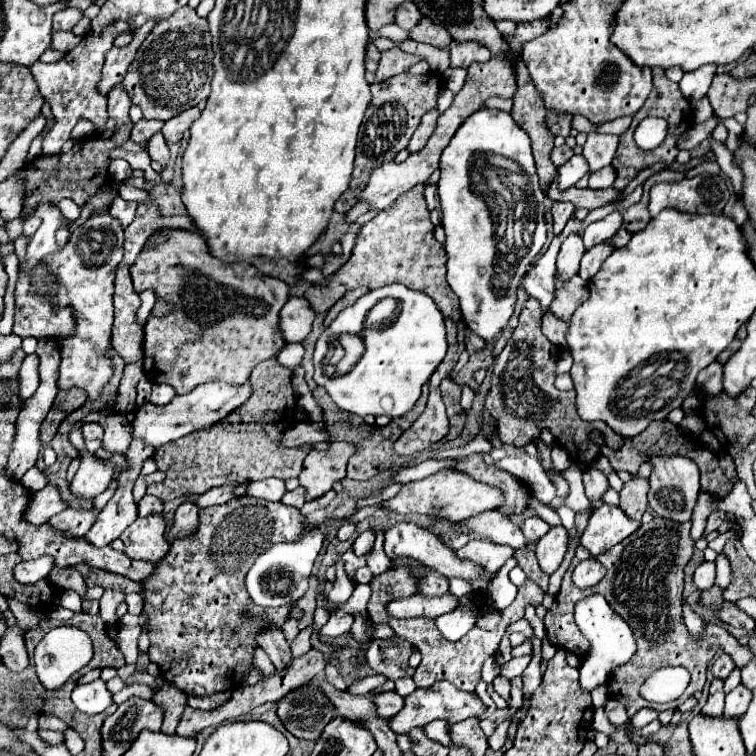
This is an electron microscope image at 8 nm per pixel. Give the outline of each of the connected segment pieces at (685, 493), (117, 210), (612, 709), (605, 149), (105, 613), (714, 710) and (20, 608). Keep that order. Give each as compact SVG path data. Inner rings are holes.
M652 456L650 462L654 470L648 478L648 484L650 484L648 508L662 518L668 518L674 522L688 522L700 492L698 466L694 464L694 460L688 460L686 456Z
M118 196L118 198L112 202L112 206L110 206L108 214L110 214L112 218L120 220L120 224L126 228L126 226L128 226L128 224L130 224L130 222L134 219L136 209L136 202L122 200L122 198Z
M608 700L606 706L604 706L606 714L608 714L608 720L614 724L614 726L622 726L628 722L628 714L626 714L626 708L618 702L618 700Z
M588 134L588 140L582 148L582 156L590 164L590 172L596 172L604 166L610 166L618 148L618 136L614 134Z
M105 590L99 600L99 615L106 624L115 624L119 621L116 611L124 598L123 592Z
M714 680L710 684L710 696L708 696L708 702L704 704L702 708L702 714L704 716L710 716L710 718L718 718L724 710L724 692L722 692L722 686L724 682L722 680Z
M6 598L6 602L8 602L8 606L10 606L10 612L16 616L16 624L18 624L22 630L32 630L32 628L38 626L38 622L40 622L42 616L34 614L30 606L26 606L24 602L20 602L20 600L16 600L16 598Z

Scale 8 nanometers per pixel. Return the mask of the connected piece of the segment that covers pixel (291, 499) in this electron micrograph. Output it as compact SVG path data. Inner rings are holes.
M296 488L292 492L286 492L282 498L280 498L282 504L286 506L294 506L294 508L302 508L304 504L304 488Z

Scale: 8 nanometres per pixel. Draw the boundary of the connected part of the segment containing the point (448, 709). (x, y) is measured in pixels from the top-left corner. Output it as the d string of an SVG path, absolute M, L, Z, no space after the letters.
M436 682L434 686L430 688L424 688L424 690L414 690L412 694L408 694L404 698L404 708L390 720L390 728L392 732L396 734L408 734L412 728L418 728L418 726L426 726L428 722L432 720L448 720L450 724L456 724L456 722L462 722L466 718L472 718L472 716L478 716L482 712L486 712L488 708L484 706L484 702L476 696L476 694L468 694L468 692L462 692L458 690L454 684L450 682Z

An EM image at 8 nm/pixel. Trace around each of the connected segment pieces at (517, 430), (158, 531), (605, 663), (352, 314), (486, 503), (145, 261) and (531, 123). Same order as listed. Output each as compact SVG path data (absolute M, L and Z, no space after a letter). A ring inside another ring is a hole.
M528 298L522 304L518 326L512 338L508 340L506 348L494 362L492 388L486 396L484 406L490 412L490 416L498 422L498 436L504 444L522 448L524 444L530 444L536 436L540 436L542 426L548 426L554 438L560 436L562 446L570 452L570 458L574 462L590 464L600 452L600 448L590 440L592 430L598 430L604 436L604 442L614 444L616 448L624 442L624 438L600 422L580 420L574 406L574 392L558 392L554 388L554 368L560 350L540 332L542 314L544 310L536 298Z
M148 516L134 520L134 524L122 532L120 540L124 542L126 554L130 558L160 562L170 550L164 532L166 532L164 516Z
M590 594L590 596L582 598L580 602L576 602L574 618L576 618L578 628L584 632L584 636L592 644L590 654L586 656L586 660L580 666L578 684L584 692L592 692L594 688L608 682L608 678L610 678L610 674L616 666L630 660L630 656L636 652L636 640L634 640L634 634L632 634L630 626L608 606L604 596L600 596L600 594Z
M390 284L380 290L368 292L366 296L356 300L356 304L344 308L338 314L338 318L320 334L314 350L314 368L316 368L314 382L322 386L330 394L334 404L344 412L358 414L362 418L368 414L398 418L404 416L408 410L412 410L412 406L420 396L422 384L428 382L436 366L442 362L446 348L448 346L446 346L444 316L436 308L434 300L430 300L430 296L426 296L424 292L414 292L402 284ZM386 296L400 300L400 316L384 330L366 330L364 318L368 310ZM344 332L360 336L364 340L366 350L360 362L352 368L352 372L338 378L328 378L322 370L324 366L322 360L328 352L328 344L334 338L338 338L338 334Z
M440 470L432 476L426 476L422 480L416 480L412 484L404 484L402 490L382 502L382 508L398 512L398 514L424 514L424 516L444 516L446 520L452 522L462 522L470 516L476 516L484 510L492 510L500 506L504 500L504 494L488 484L478 484L464 472L454 472L454 470Z
M156 228L156 232L166 234L166 240L162 244L158 244L158 246L144 246L144 250L140 252L140 258L130 268L132 284L134 284L134 290L138 294L144 292L144 290L154 290L156 298L168 300L168 304L172 304L172 312L168 316L150 314L148 322L144 324L144 364L142 366L144 366L144 372L146 372L148 380L156 382L156 384L170 384L176 390L176 394L186 394L192 388L196 388L196 386L200 386L204 382L214 382L214 380L222 380L222 382L230 382L230 384L244 384L250 378L250 372L258 362L276 356L278 350L284 346L284 340L282 340L280 330L278 330L278 314L280 314L282 306L288 302L288 298L290 298L288 284L278 280L278 278L272 278L272 276L266 276L266 274L258 272L258 268L254 268L250 264L222 264L220 260L216 260L214 256L208 254L208 246L206 246L204 238L198 232L164 230L164 228Z
M516 60L516 78L518 90L514 94L514 108L512 118L532 140L532 152L536 160L536 170L540 176L540 188L546 192L548 184L556 176L556 166L550 160L550 150L554 146L554 136L546 126L546 110L542 96L536 92L528 68L522 60Z

